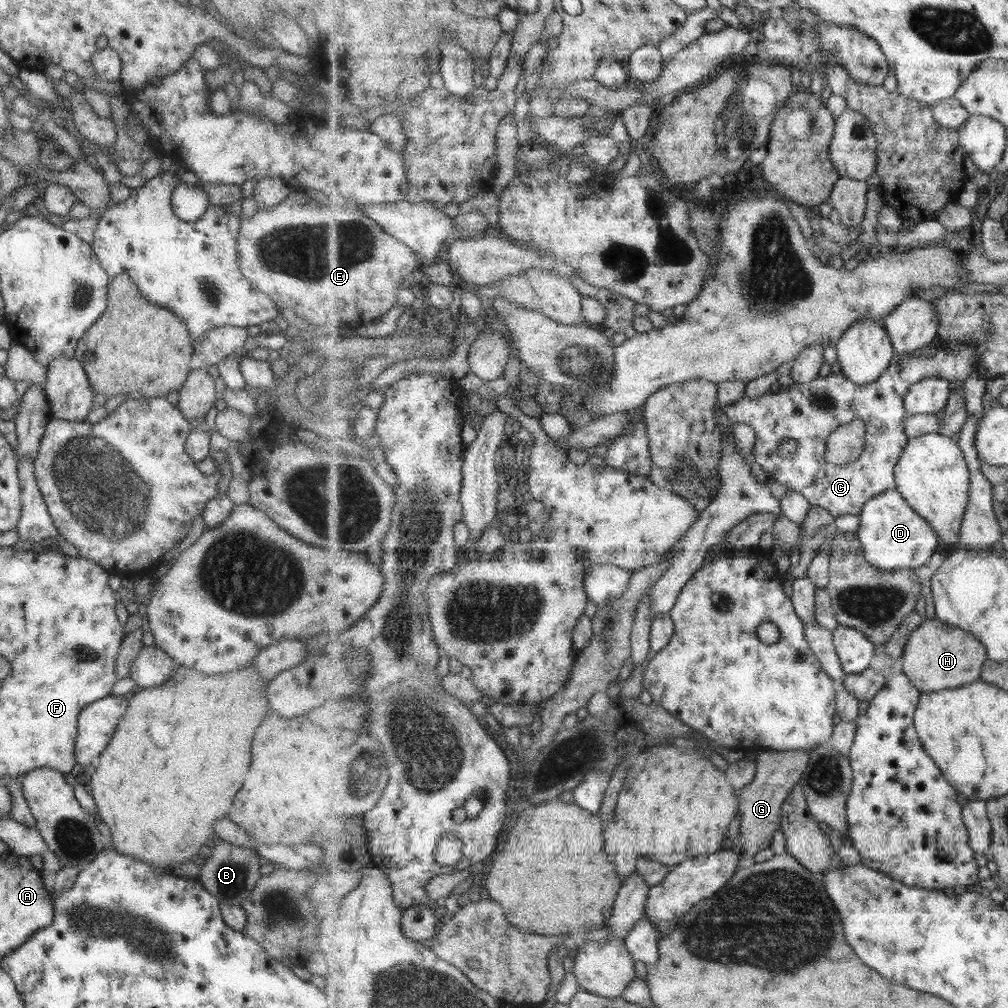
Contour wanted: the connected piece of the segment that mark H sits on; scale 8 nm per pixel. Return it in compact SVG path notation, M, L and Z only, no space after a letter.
M925 618L922 625L911 633L902 657L904 673L911 682L915 682L919 690L925 693L937 692L945 688L959 688L979 680L983 672L983 664L987 660L987 650L973 634L961 628L953 628L939 618Z

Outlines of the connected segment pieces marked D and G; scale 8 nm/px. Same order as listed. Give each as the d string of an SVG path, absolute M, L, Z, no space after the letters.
M896 489L887 490L866 503L860 514L861 526L857 531L867 562L881 570L914 569L927 564L942 549L935 528L907 503Z
M765 749L753 754L757 765L755 778L738 791L741 813L739 854L742 865L752 863L753 856L760 850L771 848L774 836L782 824L783 803L806 772L812 758L811 751L813 750L807 752L803 749L794 751Z

